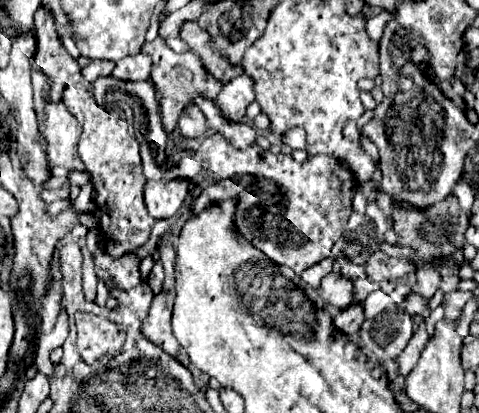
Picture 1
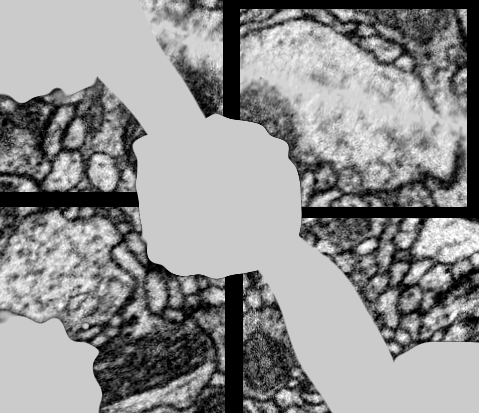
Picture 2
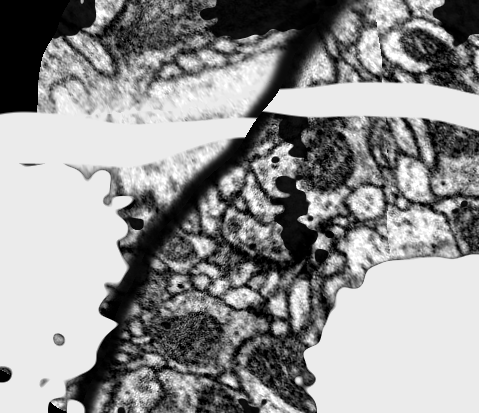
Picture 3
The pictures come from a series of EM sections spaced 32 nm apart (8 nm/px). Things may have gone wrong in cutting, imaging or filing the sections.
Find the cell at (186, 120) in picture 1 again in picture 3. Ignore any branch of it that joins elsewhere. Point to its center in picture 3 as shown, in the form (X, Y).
(405, 143)

